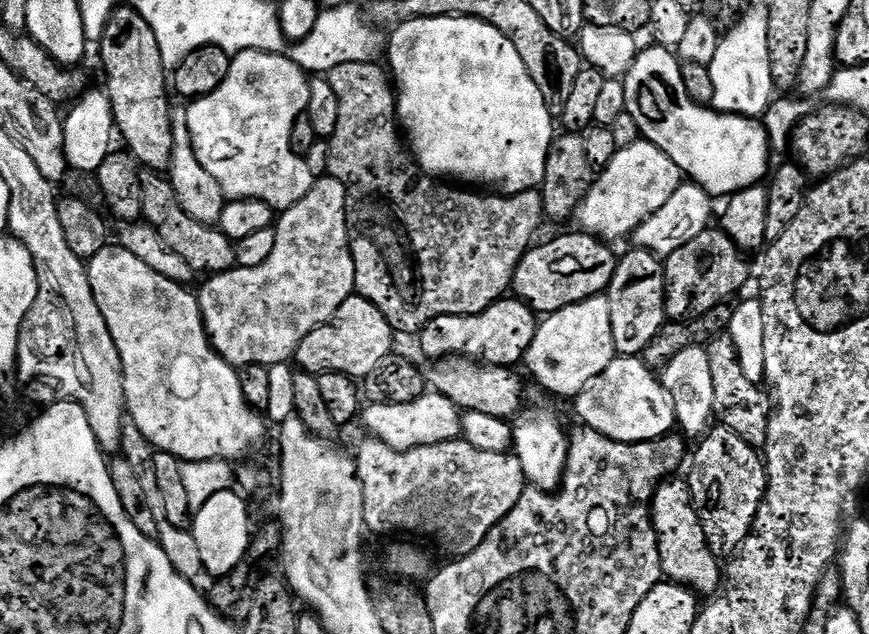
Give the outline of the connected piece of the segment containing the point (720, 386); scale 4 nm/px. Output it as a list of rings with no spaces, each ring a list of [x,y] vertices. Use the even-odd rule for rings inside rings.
[[[720,334],[712,341],[707,341],[706,347],[710,358],[710,379],[714,382],[715,419],[723,427],[734,430],[742,442],[750,442],[754,449],[763,449],[768,443],[769,393],[761,385],[746,378],[742,362],[738,362],[738,350],[734,350],[734,338]]]

